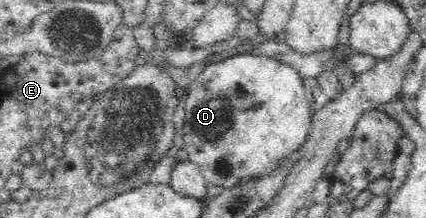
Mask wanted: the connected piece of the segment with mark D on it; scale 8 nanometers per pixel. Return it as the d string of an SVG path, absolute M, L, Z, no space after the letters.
M243 53L227 57L222 61L207 65L203 71L197 75L186 89L185 96L185 115L183 125L183 142L188 157L198 164L201 174L204 176L208 185L221 186L223 189L230 189L237 185L246 184L249 181L262 180L263 177L274 177L280 175L286 168L286 162L297 156L298 150L306 143L312 128L312 113L309 101L305 98L302 78L291 65L276 60L253 56Z

